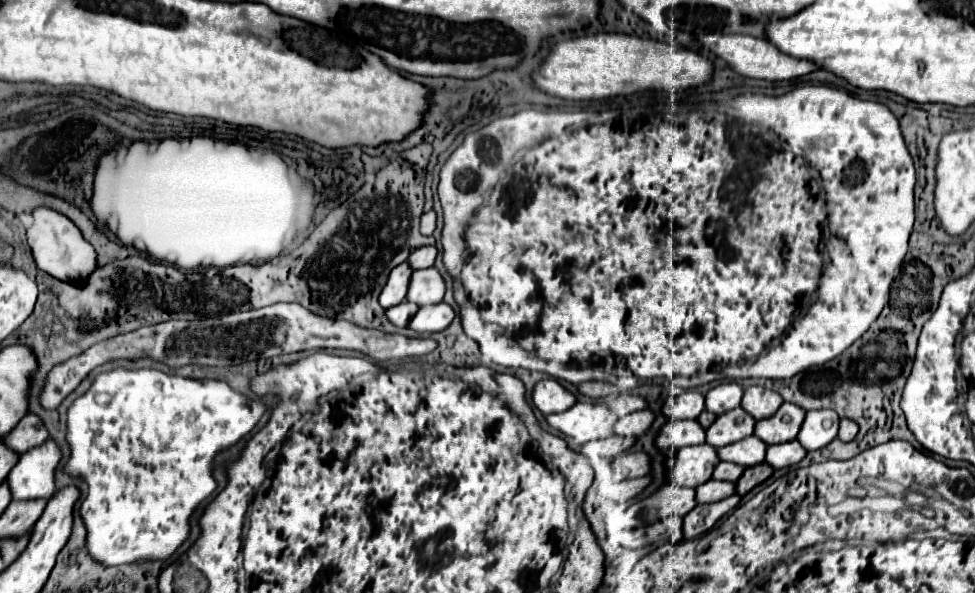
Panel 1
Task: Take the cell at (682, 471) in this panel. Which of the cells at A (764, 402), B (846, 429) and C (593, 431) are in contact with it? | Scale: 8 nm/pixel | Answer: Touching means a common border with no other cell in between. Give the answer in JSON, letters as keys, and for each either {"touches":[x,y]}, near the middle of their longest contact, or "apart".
{"A":"apart","B":"apart","C":"apart"}

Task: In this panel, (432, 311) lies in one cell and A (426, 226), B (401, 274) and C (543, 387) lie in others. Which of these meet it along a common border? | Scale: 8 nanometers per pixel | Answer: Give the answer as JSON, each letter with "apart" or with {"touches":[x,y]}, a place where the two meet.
{"A":"apart","B":"apart","C":"apart"}

